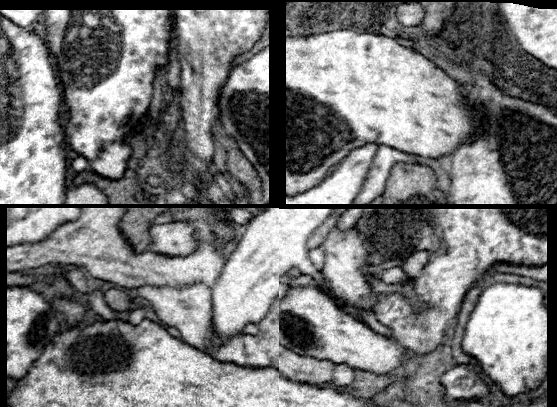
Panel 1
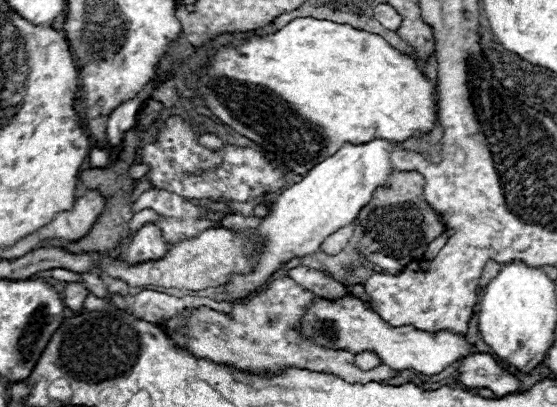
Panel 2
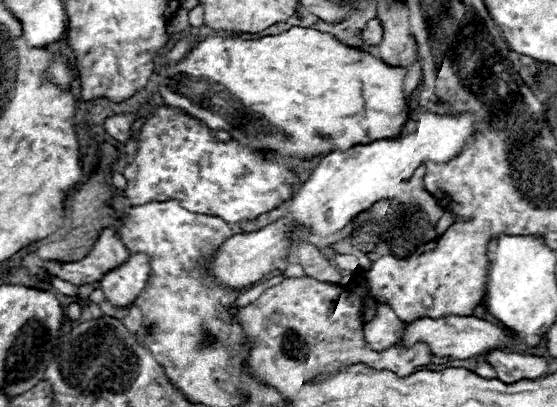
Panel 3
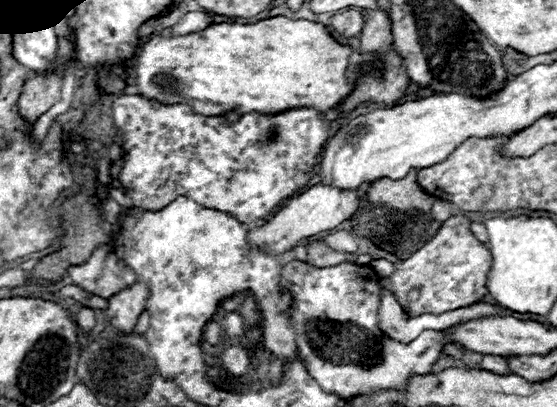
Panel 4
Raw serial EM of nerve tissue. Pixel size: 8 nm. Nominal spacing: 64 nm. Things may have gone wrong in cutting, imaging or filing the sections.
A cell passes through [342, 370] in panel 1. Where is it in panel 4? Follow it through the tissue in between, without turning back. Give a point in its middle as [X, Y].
[392, 319]

